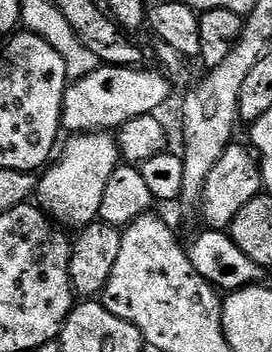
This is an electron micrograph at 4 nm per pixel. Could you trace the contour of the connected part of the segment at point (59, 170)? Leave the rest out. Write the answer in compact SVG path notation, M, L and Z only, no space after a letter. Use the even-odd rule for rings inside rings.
M107 131L77 133L66 139L63 150L61 145L54 160L42 170L33 197L52 222L82 227L98 218L107 176L117 164L117 141Z

